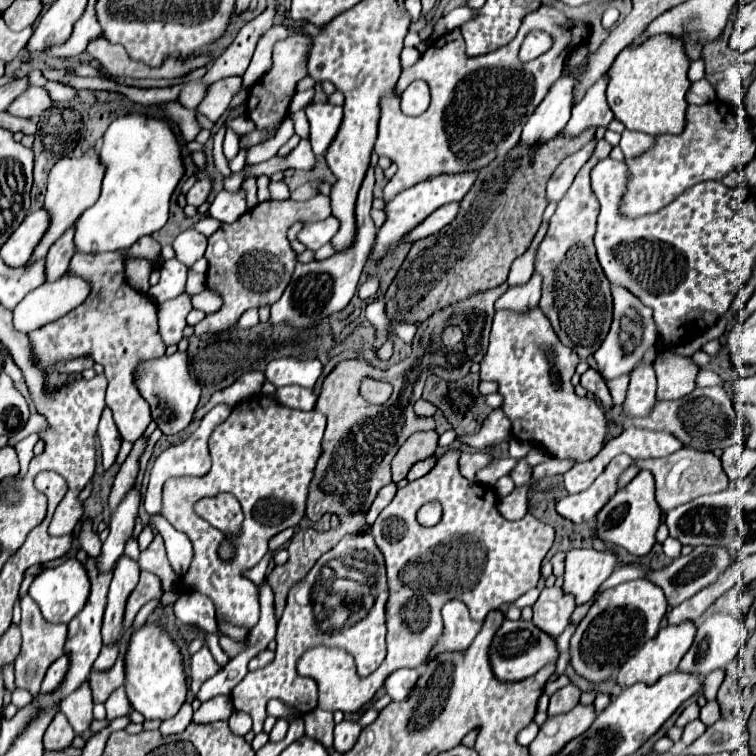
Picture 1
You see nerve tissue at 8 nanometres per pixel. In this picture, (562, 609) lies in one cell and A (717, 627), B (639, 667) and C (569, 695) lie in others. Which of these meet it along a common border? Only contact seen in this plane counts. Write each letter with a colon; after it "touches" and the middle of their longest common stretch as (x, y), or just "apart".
A: apart
B: apart
C: apart

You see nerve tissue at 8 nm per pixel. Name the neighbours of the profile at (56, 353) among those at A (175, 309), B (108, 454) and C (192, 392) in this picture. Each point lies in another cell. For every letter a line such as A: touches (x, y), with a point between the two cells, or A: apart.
A: touches (158, 327)
B: touches (114, 423)
C: touches (137, 386)

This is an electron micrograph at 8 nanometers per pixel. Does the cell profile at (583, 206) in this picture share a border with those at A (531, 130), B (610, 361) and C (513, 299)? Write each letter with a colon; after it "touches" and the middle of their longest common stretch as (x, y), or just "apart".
A: apart
B: touches (611, 320)
C: touches (540, 286)

